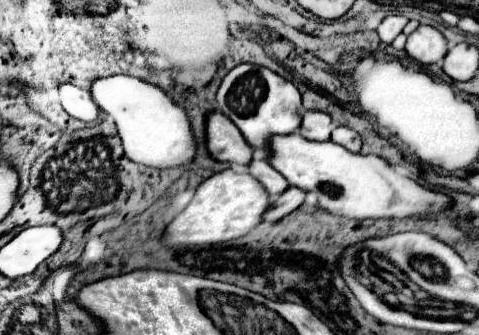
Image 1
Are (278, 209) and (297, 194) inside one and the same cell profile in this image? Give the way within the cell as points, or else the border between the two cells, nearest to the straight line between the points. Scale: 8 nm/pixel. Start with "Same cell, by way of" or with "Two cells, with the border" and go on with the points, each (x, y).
Same cell, by way of (284, 208)

